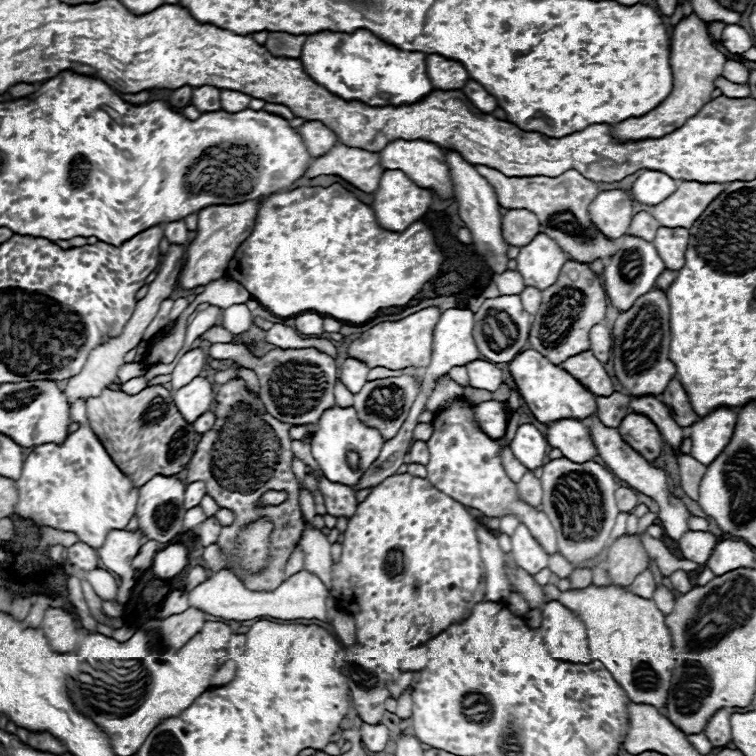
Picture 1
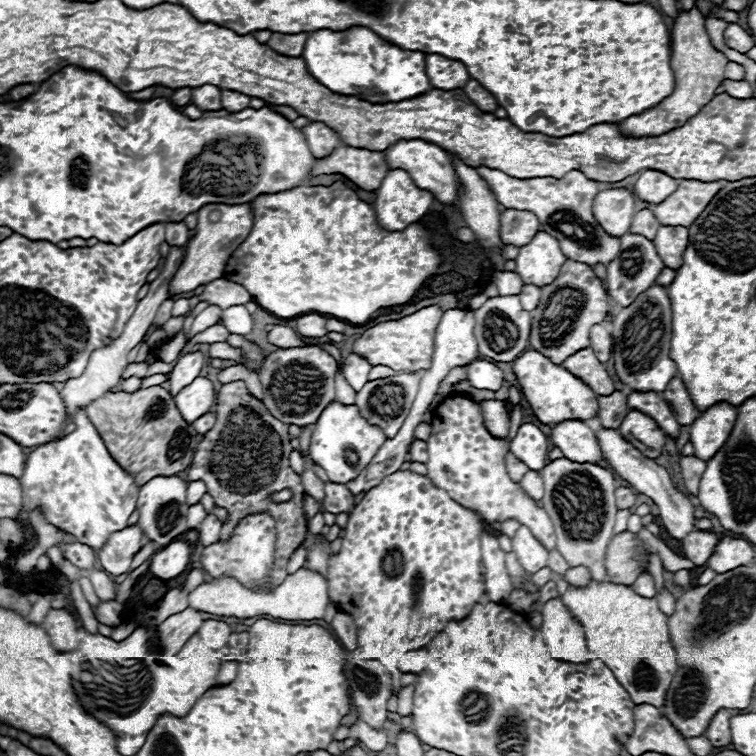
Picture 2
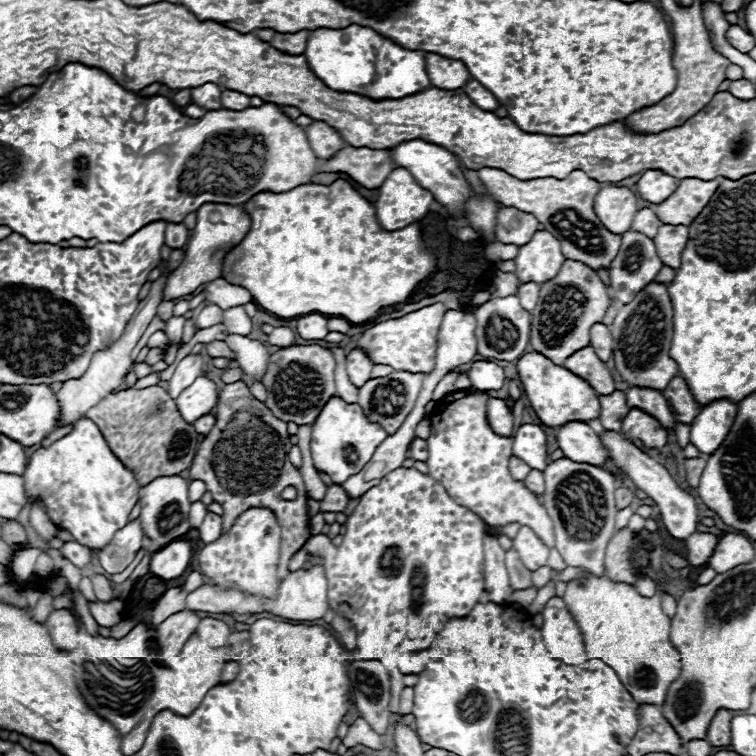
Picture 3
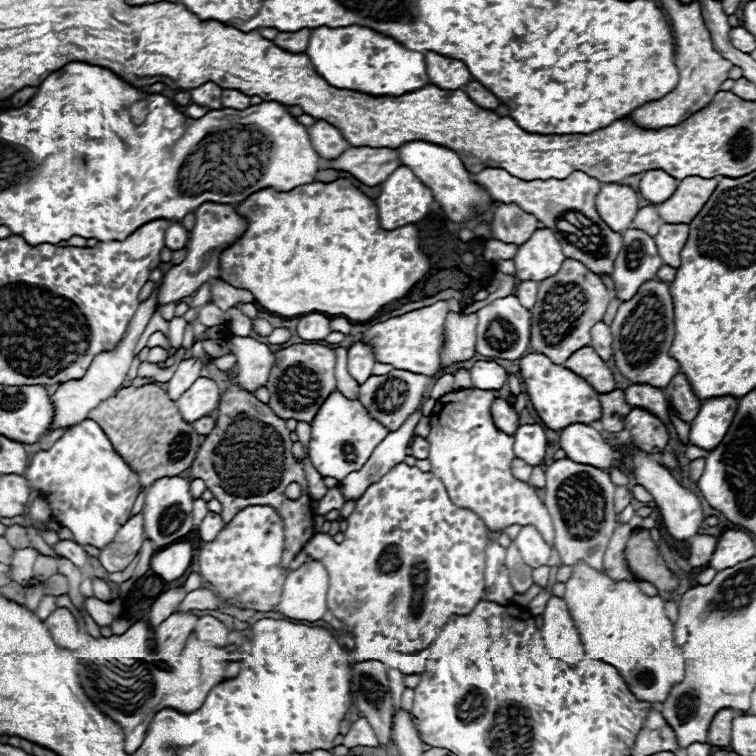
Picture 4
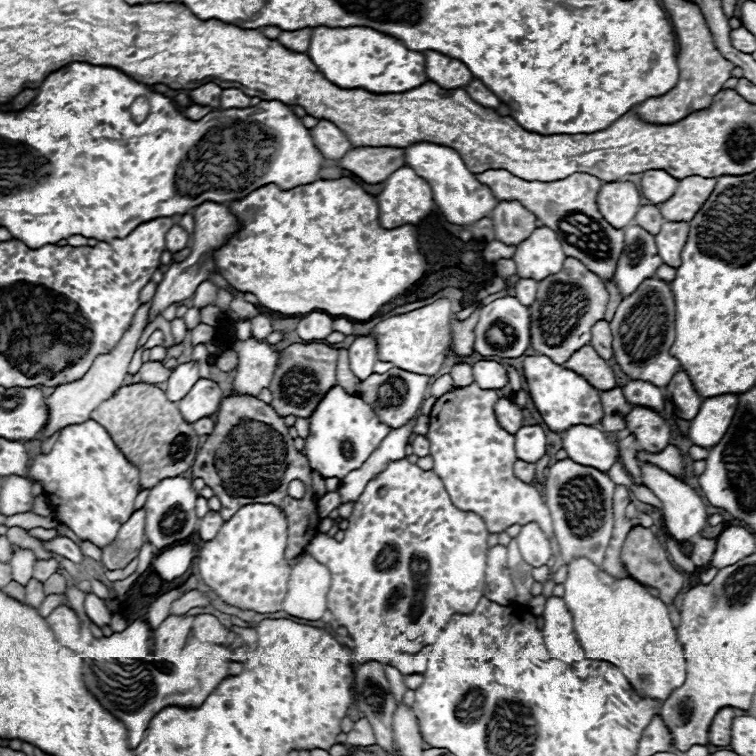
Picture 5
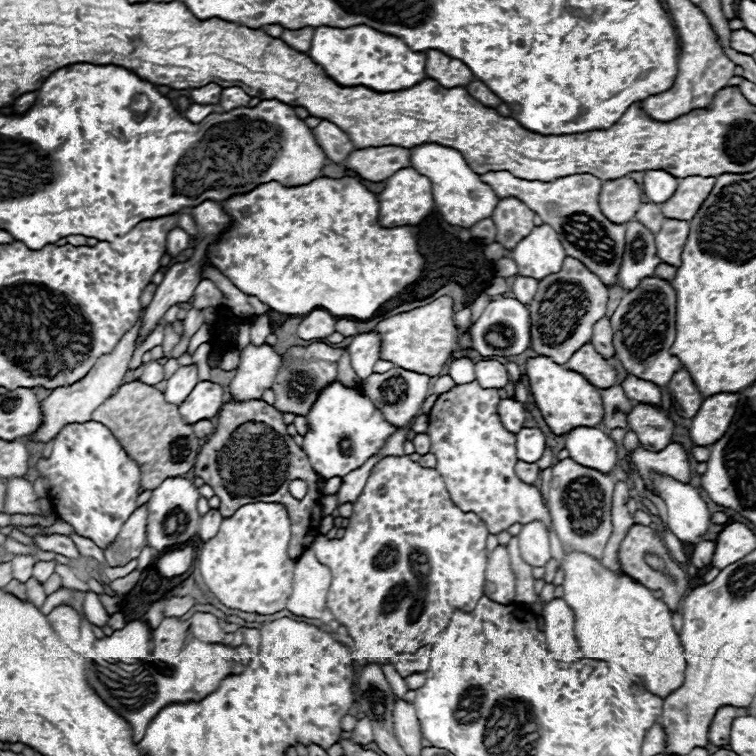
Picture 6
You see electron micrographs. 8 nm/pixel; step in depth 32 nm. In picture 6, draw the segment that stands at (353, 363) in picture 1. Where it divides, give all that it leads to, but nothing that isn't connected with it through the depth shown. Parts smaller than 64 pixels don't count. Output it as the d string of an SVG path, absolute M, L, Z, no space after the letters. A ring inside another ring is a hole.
M376 330L356 334L352 338L348 352L352 358L352 368L360 380L366 380L372 374L374 362L380 358L380 344L382 344L382 340Z

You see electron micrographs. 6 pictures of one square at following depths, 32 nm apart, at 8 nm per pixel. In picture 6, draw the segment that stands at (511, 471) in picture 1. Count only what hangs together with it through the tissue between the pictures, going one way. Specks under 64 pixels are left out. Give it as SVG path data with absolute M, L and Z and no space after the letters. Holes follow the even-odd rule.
M518 462L516 464L516 474L522 482L530 484L530 486L536 486L538 484L538 478L540 478L540 468L538 464L528 464L528 462Z

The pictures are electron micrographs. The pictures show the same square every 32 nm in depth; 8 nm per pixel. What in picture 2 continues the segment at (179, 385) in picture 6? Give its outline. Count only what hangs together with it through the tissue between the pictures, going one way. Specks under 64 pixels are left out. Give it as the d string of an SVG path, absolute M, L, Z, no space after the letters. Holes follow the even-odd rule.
M190 352L186 356L182 356L170 376L170 394L176 396L182 388L186 388L204 368L204 354L202 352Z

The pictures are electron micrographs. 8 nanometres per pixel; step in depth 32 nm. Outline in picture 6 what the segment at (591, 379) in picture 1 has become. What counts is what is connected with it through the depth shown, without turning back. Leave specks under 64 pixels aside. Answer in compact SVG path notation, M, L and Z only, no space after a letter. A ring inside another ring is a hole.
M592 344L582 346L572 354L572 358L564 364L566 370L574 370L582 374L596 388L610 388L616 384L616 370L602 358Z

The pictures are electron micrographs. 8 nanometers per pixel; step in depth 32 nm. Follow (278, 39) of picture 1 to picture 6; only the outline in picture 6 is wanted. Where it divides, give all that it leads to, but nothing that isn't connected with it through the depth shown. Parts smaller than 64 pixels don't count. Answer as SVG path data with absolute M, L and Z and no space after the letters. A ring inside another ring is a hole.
M306 26L302 30L284 30L284 34L280 38L286 44L290 44L292 48L296 48L300 52L308 52L312 46L312 36L314 36L314 28Z

